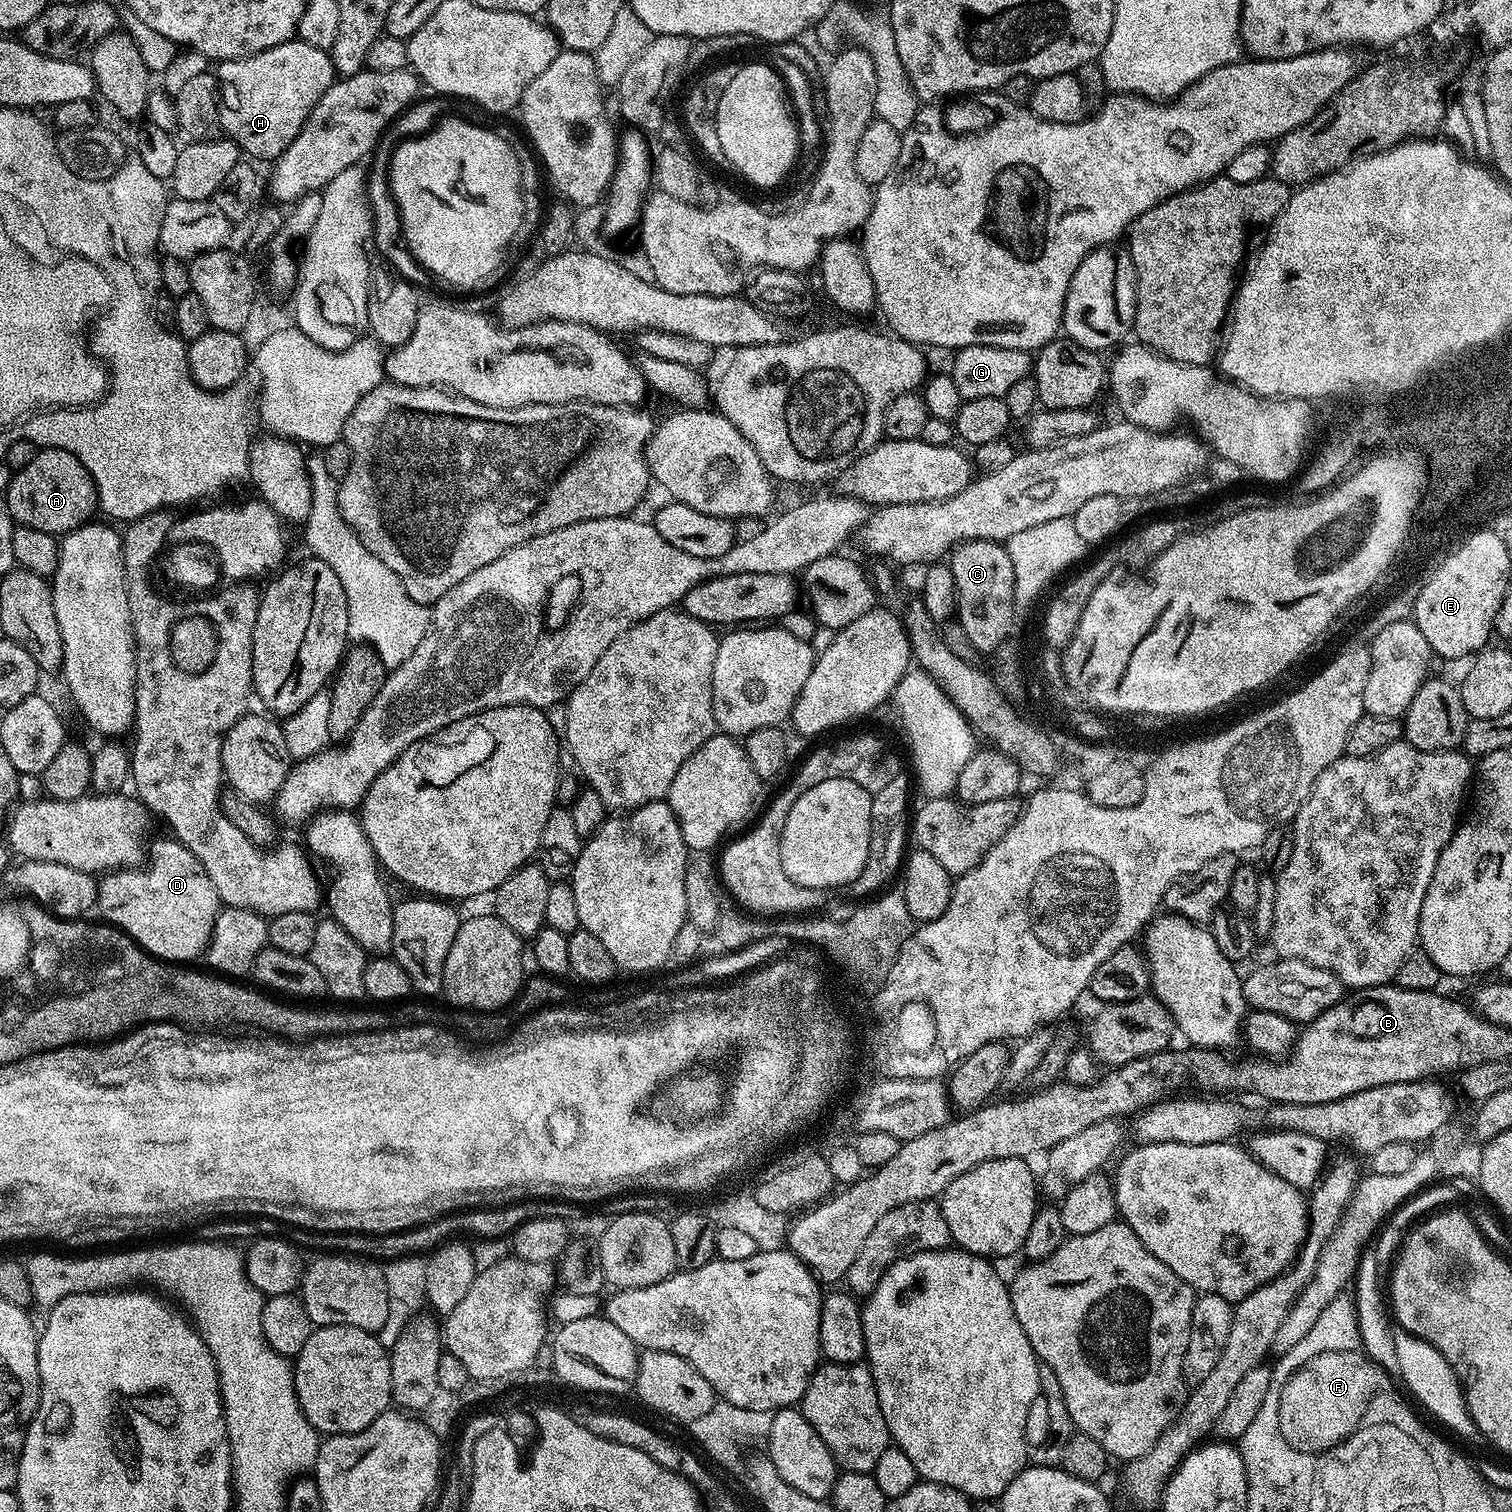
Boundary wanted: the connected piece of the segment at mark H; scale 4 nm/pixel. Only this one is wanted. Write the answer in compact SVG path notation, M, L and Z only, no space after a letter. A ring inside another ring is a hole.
M293 38L253 56L219 61L218 79L223 108L223 131L229 132L250 155L272 162L287 150L290 142L294 142L294 138L298 138L298 134L304 129L305 122L308 121L308 115L324 97L326 90L332 87L334 69L331 55L325 49L310 46L305 40Z

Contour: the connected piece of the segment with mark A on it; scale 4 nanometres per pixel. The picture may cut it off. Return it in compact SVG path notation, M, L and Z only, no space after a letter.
M42 448L30 466L19 469L8 484L8 509L17 525L59 537L89 523L98 508L96 487L82 462L66 450Z

